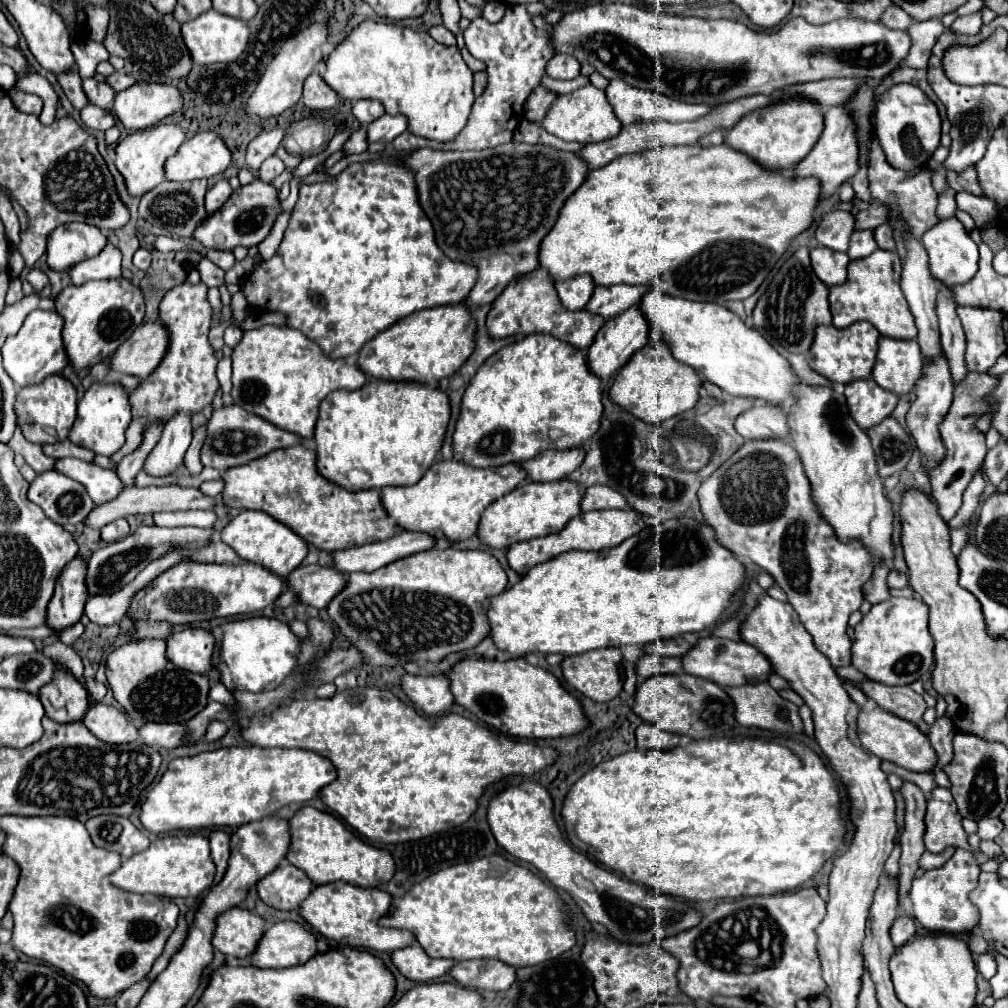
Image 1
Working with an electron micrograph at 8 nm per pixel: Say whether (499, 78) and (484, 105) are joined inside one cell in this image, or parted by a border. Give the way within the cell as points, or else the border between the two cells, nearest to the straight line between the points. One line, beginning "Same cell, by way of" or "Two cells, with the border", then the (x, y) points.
Same cell, by way of (498, 95)

